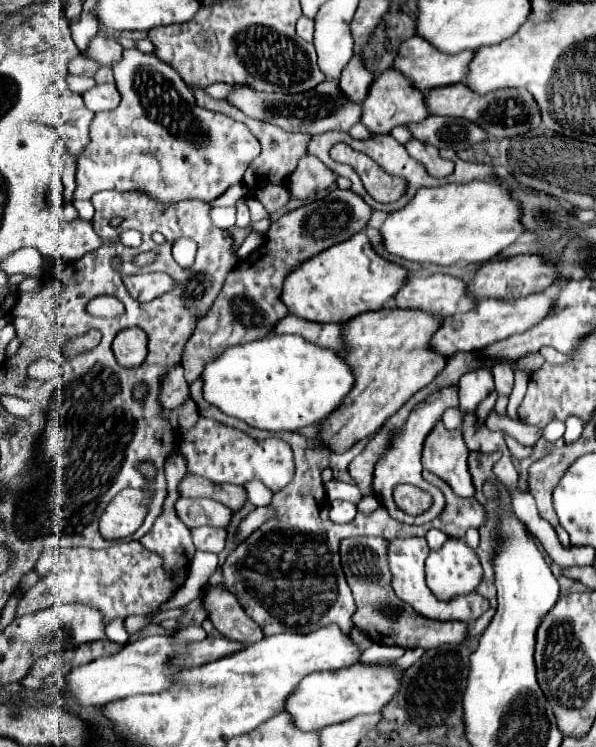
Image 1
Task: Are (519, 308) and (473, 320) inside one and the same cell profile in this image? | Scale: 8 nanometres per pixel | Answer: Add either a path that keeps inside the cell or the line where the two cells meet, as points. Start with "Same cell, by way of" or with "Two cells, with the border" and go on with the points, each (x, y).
Same cell, by way of (496, 311)

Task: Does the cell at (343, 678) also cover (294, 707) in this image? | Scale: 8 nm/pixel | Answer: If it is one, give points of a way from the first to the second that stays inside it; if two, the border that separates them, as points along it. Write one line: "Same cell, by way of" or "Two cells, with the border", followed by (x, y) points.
Same cell, by way of (302, 709)

